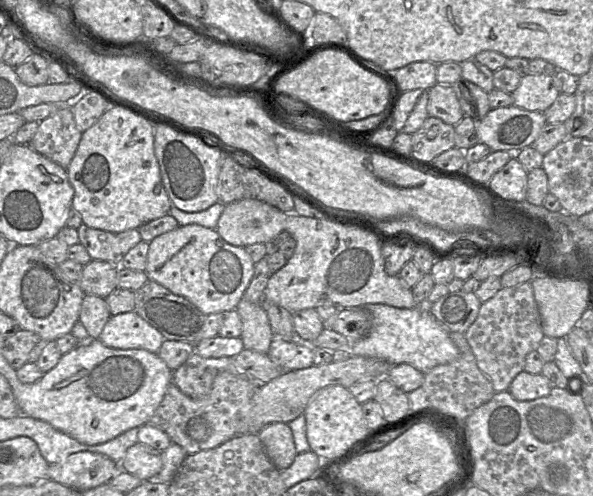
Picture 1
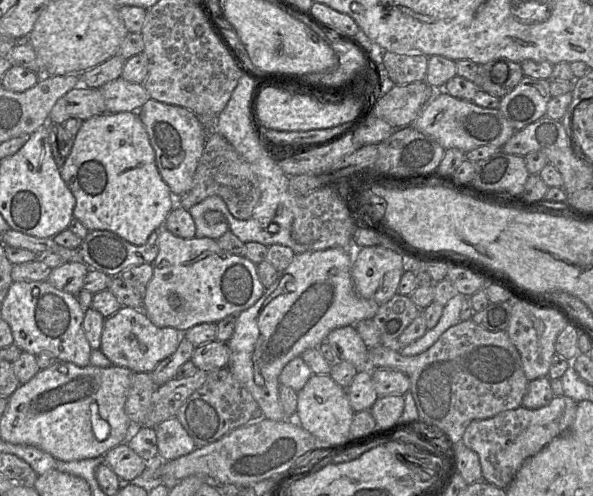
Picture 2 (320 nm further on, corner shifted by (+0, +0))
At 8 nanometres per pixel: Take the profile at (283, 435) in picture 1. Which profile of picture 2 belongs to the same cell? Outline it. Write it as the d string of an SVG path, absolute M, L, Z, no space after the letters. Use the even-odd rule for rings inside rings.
M343 248L306 251L295 254L289 266L279 273L273 285L265 289L262 297L237 318L234 332L226 342L230 352L228 368L233 376L253 396L263 417L273 421L286 419L279 400L279 375L285 365L304 351L317 348L334 329L354 325L364 319L373 319L379 305L372 299L358 295L353 286L351 268L353 251Z

